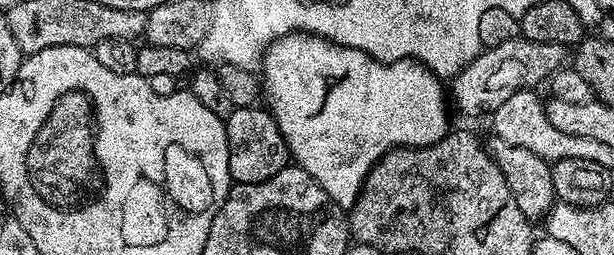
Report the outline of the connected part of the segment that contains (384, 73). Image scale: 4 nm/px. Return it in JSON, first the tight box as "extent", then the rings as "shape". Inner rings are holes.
{"extent":[260,32,451,210],"shape":[[[291,32],[289,36],[281,36],[279,40],[273,40],[269,48],[262,56],[262,66],[260,69],[260,88],[264,93],[264,104],[271,116],[274,117],[276,126],[280,126],[280,134],[284,134],[286,149],[289,150],[293,163],[315,180],[332,198],[332,202],[343,210],[349,210],[356,202],[372,166],[384,154],[388,154],[394,148],[423,148],[429,144],[440,142],[447,132],[451,131],[450,116],[446,113],[446,104],[448,108],[448,92],[442,89],[443,81],[435,76],[430,69],[418,63],[417,60],[391,60],[383,62],[374,60],[366,52],[361,52],[348,46],[333,44],[332,41],[324,39],[322,36],[312,36],[308,32]]]}

